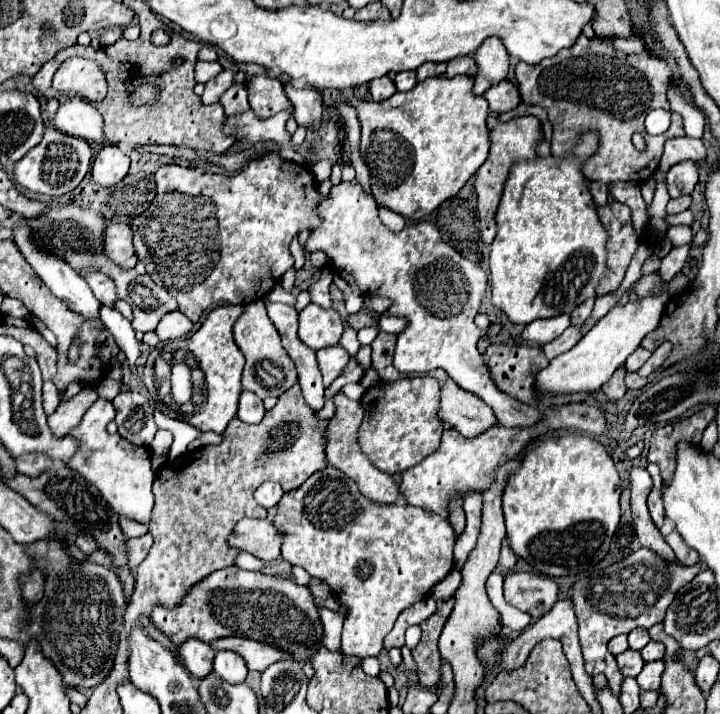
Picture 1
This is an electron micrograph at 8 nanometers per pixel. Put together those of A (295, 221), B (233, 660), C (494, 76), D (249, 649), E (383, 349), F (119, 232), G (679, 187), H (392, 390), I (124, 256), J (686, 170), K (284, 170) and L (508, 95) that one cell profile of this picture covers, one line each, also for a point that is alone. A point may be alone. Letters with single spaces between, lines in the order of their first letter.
A K
B
C
D
E
F I
G J
H
L

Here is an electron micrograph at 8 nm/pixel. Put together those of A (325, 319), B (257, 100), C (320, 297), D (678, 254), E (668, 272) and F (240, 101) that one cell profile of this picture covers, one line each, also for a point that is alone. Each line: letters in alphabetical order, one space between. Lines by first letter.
A
B
C
D E
F

